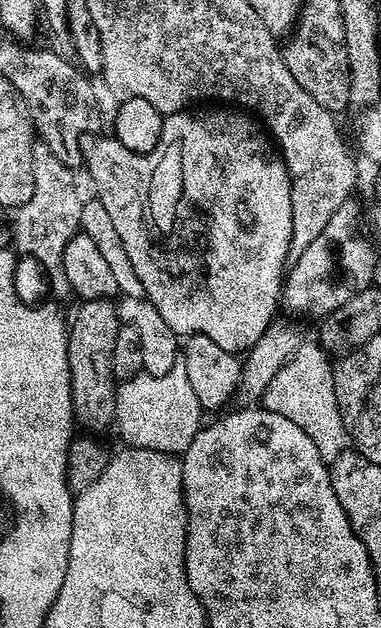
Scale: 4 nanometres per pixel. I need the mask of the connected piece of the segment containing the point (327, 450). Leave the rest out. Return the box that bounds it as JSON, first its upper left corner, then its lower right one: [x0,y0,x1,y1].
[262,342,350,461]

